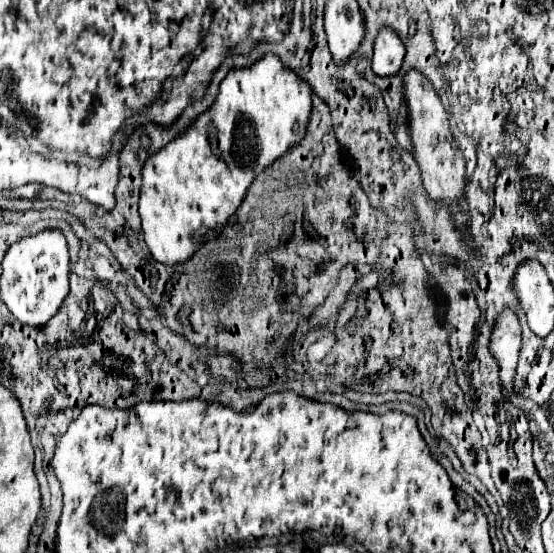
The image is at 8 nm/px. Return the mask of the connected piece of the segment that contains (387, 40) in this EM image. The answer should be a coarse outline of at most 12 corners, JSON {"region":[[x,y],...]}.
{"region":[[380,27],[374,41],[372,69],[396,75],[406,49],[402,39]]}

